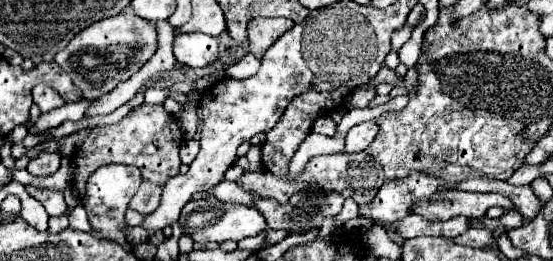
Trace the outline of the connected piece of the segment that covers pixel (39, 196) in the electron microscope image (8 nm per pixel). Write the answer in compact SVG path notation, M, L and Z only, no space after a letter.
M25 185L25 191L35 197L43 207L45 211L49 213L49 216L59 216L63 213L67 213L67 205L65 205L65 199L63 199L63 191L51 191L51 189L37 189L33 185Z

